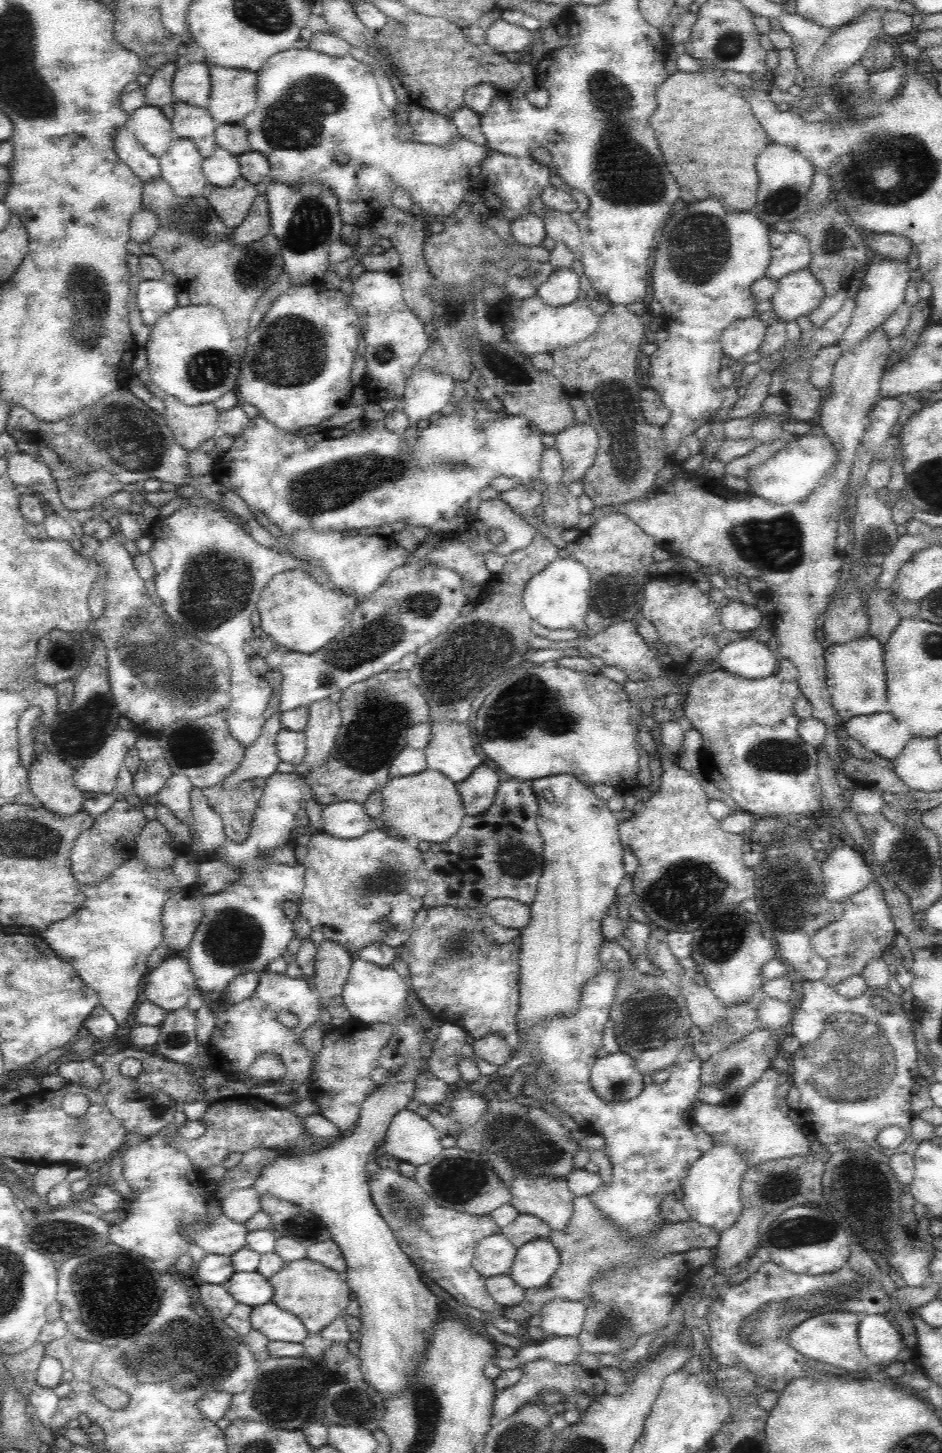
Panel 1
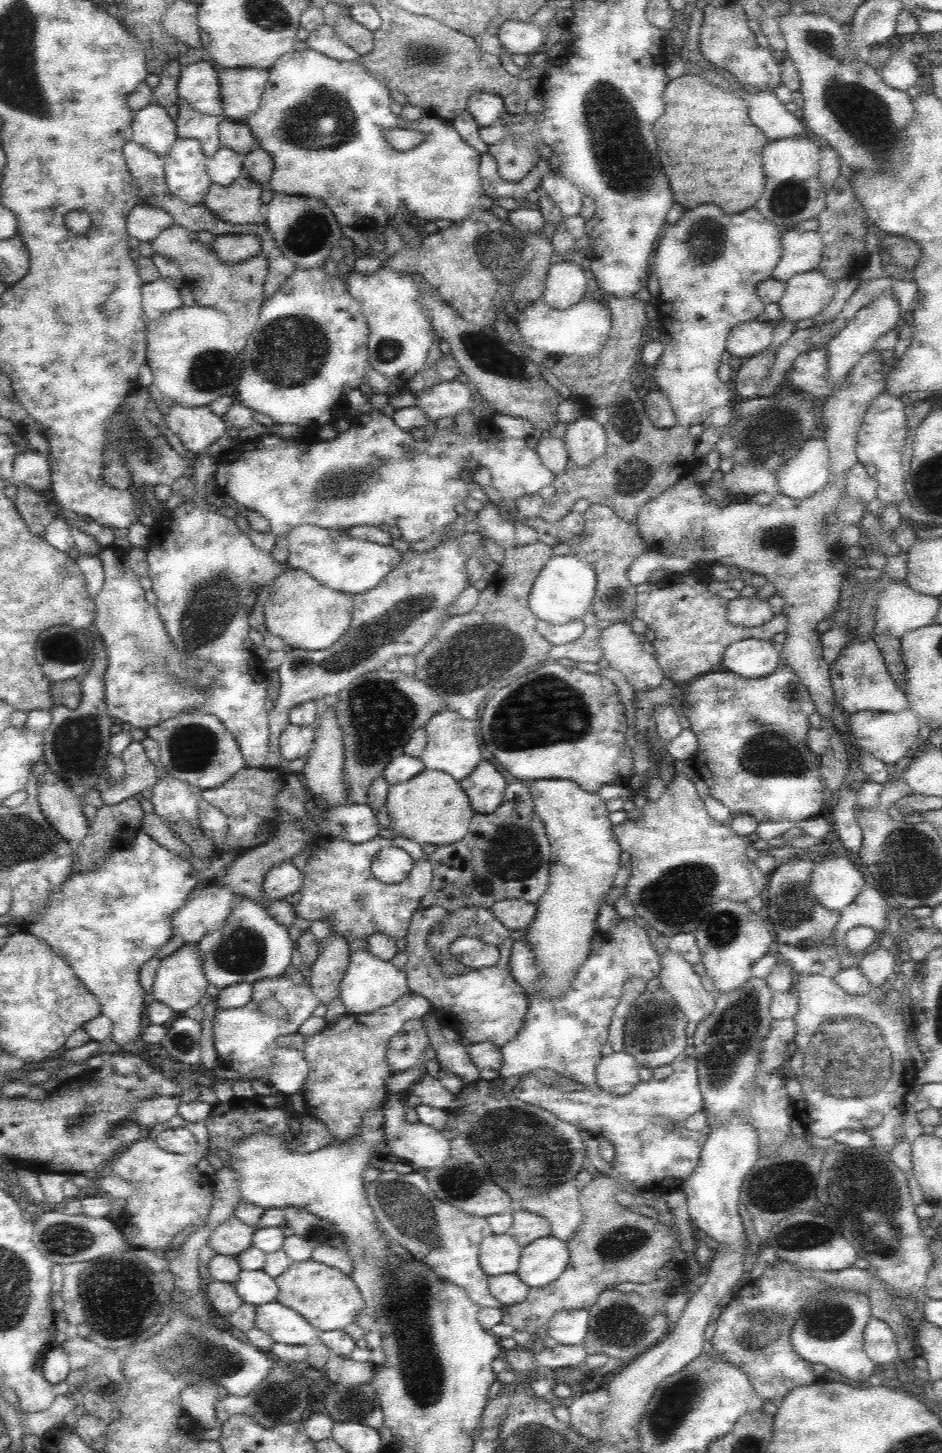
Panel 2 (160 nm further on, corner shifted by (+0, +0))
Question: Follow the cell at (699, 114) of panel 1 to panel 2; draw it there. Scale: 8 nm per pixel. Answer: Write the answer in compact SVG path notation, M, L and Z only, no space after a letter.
M687 73L668 82L664 100L666 110L656 120L654 134L674 200L690 210L714 202L726 214L754 206L764 190L762 150L768 138L750 122L748 104L730 90Z

